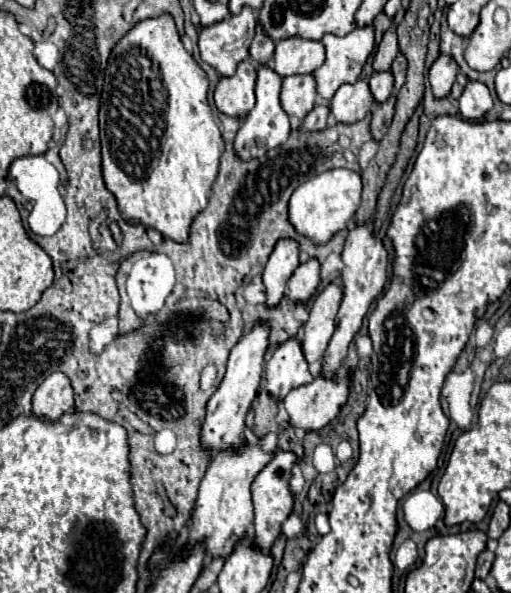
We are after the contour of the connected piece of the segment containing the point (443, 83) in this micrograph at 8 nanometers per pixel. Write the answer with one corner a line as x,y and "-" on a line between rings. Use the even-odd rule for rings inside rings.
440,53
440,57
432,63
430,73
428,73
428,81
432,85
432,91
436,97
446,97
450,95
450,87
456,81
458,75
458,63
454,61
452,55

